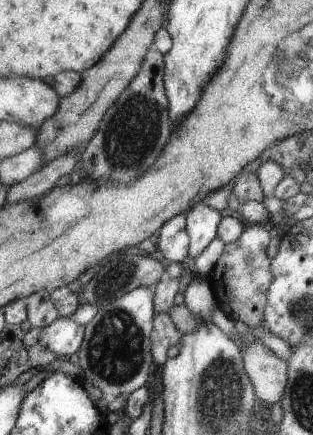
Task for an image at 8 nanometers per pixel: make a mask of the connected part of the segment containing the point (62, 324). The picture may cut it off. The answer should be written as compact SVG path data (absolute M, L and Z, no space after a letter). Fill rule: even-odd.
M59 316L39 331L37 342L41 347L53 352L56 357L70 356L77 352L83 337L83 325L77 325L71 319Z

